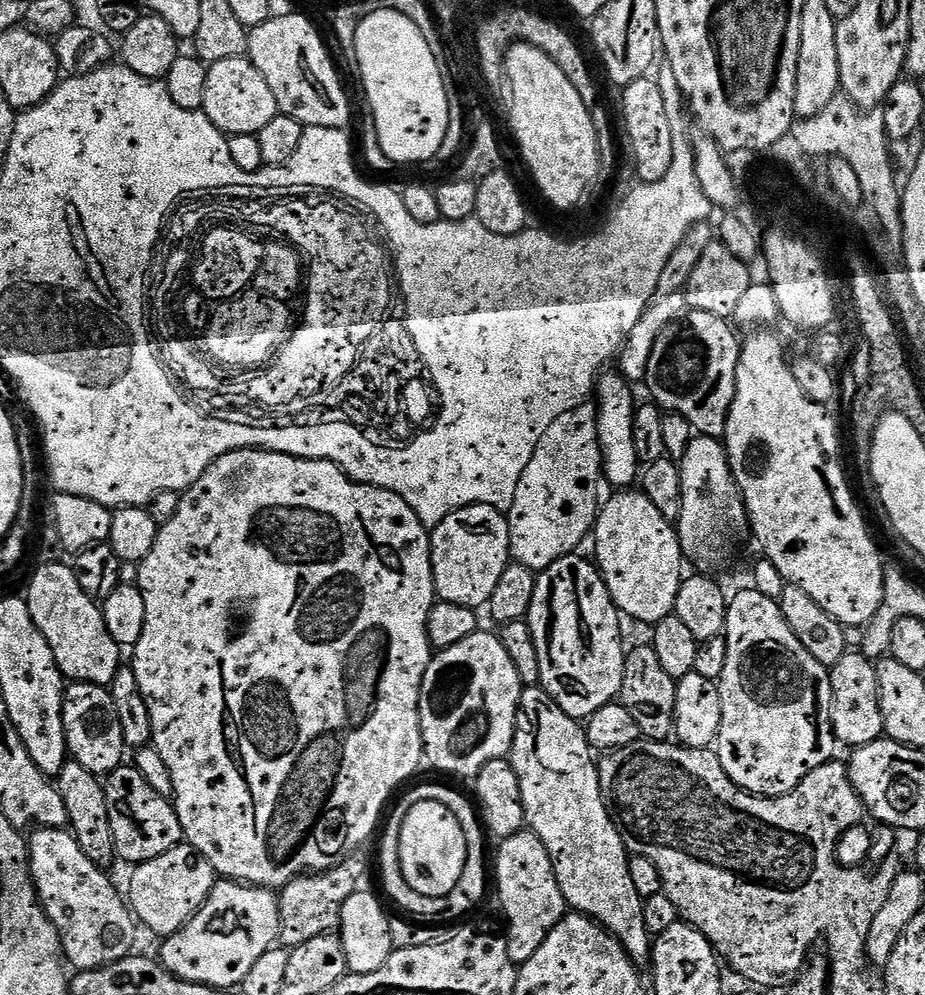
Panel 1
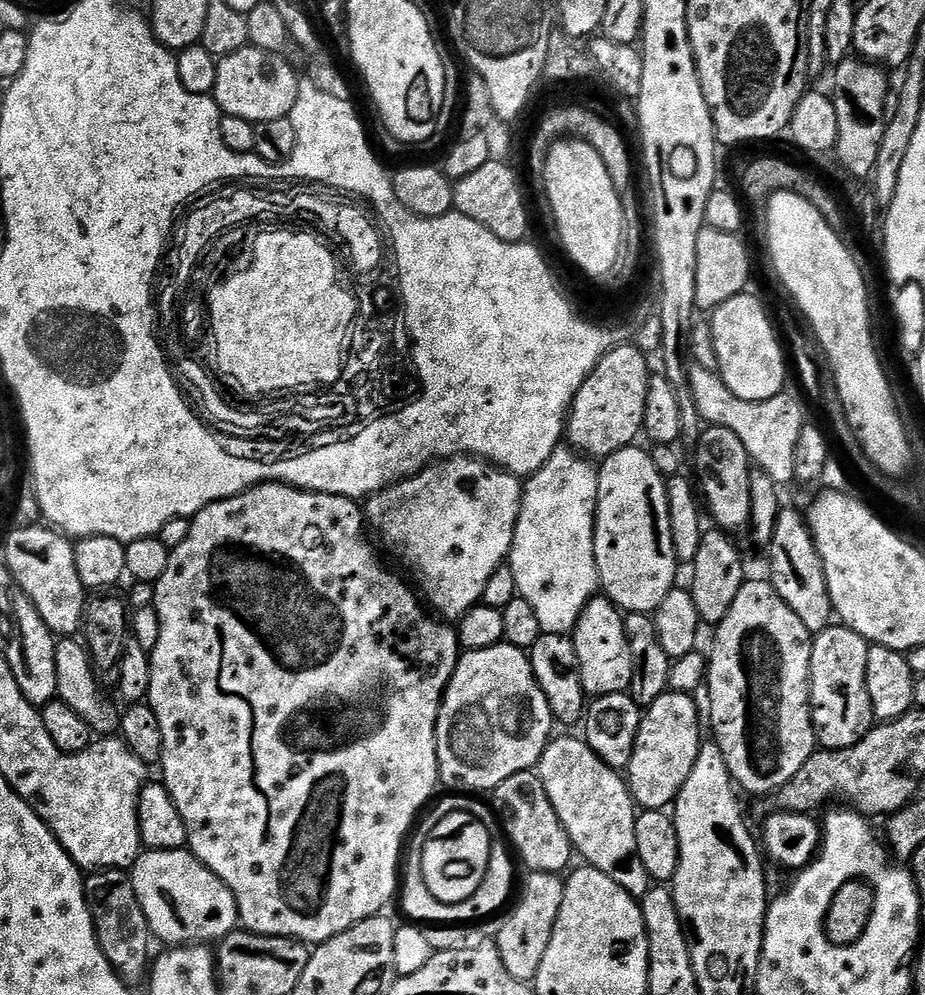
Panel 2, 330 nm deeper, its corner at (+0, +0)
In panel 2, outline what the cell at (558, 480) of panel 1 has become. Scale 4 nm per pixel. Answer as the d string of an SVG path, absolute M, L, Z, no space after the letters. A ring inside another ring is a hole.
M557 450L533 476L527 477L523 485L524 498L520 502L520 517L512 539L512 550L506 561L512 577L516 579L518 596L525 599L537 612L542 633L549 632L559 636L571 633L580 612L601 591L600 575L594 558L600 474L591 459L572 450L564 451Z

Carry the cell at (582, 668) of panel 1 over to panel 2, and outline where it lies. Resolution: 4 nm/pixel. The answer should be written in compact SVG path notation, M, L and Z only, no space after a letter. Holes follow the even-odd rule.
M593 596L585 608L575 628L570 633L572 645L576 648L580 663L580 681L585 693L595 698L606 694L628 692L632 686L632 645L624 629L625 617L607 596Z

